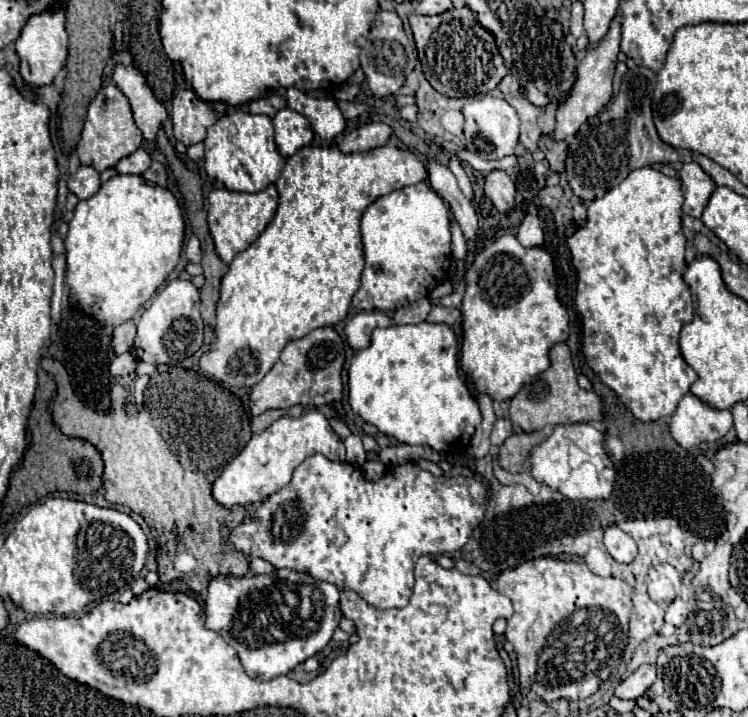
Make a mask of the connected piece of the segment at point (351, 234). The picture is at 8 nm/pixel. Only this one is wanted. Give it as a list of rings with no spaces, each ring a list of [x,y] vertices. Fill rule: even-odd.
[[[330,145],[330,147],[304,147],[304,149],[296,151],[292,157],[288,157],[286,165],[284,165],[284,169],[282,169],[282,173],[280,173],[280,177],[276,181],[276,189],[280,193],[280,199],[278,199],[278,209],[276,209],[274,219],[270,221],[266,231],[246,251],[242,251],[242,253],[238,253],[234,257],[234,261],[228,265],[228,273],[220,281],[220,299],[216,303],[214,341],[210,343],[210,349],[200,357],[200,363],[198,363],[200,369],[206,375],[210,375],[212,379],[224,383],[226,387],[248,387],[250,389],[252,385],[262,381],[262,377],[278,361],[280,351],[292,339],[302,339],[308,331],[312,331],[316,327],[330,327],[330,325],[336,325],[336,323],[344,321],[346,315],[348,315],[350,301],[352,301],[354,293],[360,287],[360,273],[362,273],[362,267],[364,267],[364,251],[362,251],[362,239],[360,239],[360,217],[362,217],[362,211],[374,199],[378,199],[378,197],[382,197],[386,193],[392,193],[394,189],[402,189],[406,185],[412,185],[412,183],[418,183],[418,181],[424,181],[424,179],[426,179],[426,167],[422,165],[422,161],[414,153],[400,151],[400,149],[390,147],[390,145],[376,147],[376,149],[366,151],[366,153],[354,153],[354,155],[340,153],[336,145]]]

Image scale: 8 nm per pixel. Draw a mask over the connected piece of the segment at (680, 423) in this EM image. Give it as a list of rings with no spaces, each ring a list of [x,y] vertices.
[[[684,395],[670,419],[670,433],[674,441],[690,449],[702,441],[718,441],[732,427],[730,411],[716,411],[694,395]]]

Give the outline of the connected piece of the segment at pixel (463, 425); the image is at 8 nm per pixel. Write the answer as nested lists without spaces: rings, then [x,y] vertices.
[[[442,323],[392,325],[374,329],[370,345],[356,351],[348,369],[348,403],[366,423],[378,427],[380,433],[396,437],[404,445],[428,445],[436,451],[458,451],[470,445],[474,427],[480,423],[476,399],[458,373],[458,341],[454,331]]]

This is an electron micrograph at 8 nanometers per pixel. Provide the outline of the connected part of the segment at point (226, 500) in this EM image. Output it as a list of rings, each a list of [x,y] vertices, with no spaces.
[[[310,409],[302,413],[300,417],[282,417],[274,421],[266,431],[252,435],[248,445],[224,467],[222,475],[212,485],[212,497],[216,503],[224,507],[232,505],[252,505],[256,501],[262,501],[282,489],[290,483],[292,471],[308,457],[320,453],[328,457],[330,461],[344,461],[344,443],[342,439],[332,431],[328,419],[318,411]]]

